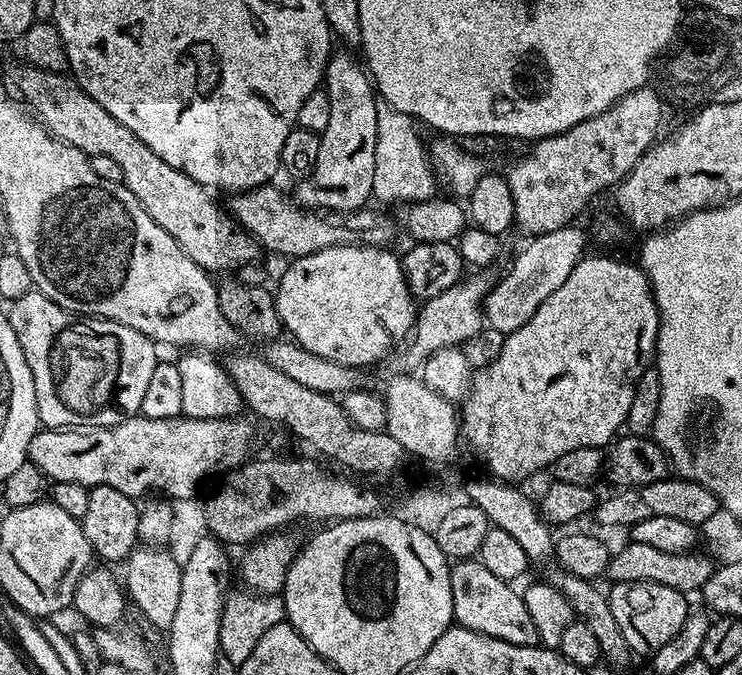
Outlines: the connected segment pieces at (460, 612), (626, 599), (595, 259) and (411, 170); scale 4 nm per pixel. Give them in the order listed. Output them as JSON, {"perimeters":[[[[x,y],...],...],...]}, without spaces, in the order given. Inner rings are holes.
{"perimeters":[[[[474,558],[457,561],[451,565],[451,602],[455,623],[462,628],[496,637],[511,645],[537,647],[538,630],[530,617],[523,595],[509,581],[491,574],[486,566]]],[[[622,582],[613,583],[606,595],[610,602],[610,610],[614,610],[614,618],[622,629],[622,638],[632,648],[637,657],[651,657],[653,652],[662,650],[678,630],[682,630],[682,622],[686,622],[690,605],[689,597],[670,586],[662,586],[658,582]]],[[[585,255],[574,266],[570,276],[554,294],[550,295],[534,312],[534,316],[521,329],[505,335],[500,353],[485,368],[477,367],[470,381],[470,395],[463,401],[459,409],[460,430],[465,445],[472,444],[476,456],[489,468],[491,475],[505,482],[521,482],[535,472],[551,469],[562,454],[570,454],[570,450],[583,448],[603,449],[617,439],[618,433],[627,425],[630,414],[630,402],[634,402],[636,382],[646,367],[646,361],[640,356],[651,357],[656,351],[656,339],[660,329],[660,315],[656,300],[652,296],[652,283],[639,263],[627,264],[624,260],[611,260],[608,256]]],[[[388,105],[378,106],[377,141],[374,158],[373,197],[378,201],[415,203],[418,200],[431,199],[436,191],[436,179],[431,172],[424,142],[421,142],[416,130],[416,122],[411,116],[402,114]]]]}

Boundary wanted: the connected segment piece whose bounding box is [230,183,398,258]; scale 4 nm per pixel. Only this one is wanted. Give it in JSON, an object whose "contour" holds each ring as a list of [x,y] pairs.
{"contour":[[[271,183],[260,188],[237,192],[231,197],[230,215],[243,231],[247,232],[265,253],[277,252],[280,256],[295,258],[314,254],[319,248],[329,248],[332,244],[391,245],[398,233],[397,225],[384,212],[375,212],[372,206],[359,208],[356,212],[329,212],[309,210],[294,202]]]}

